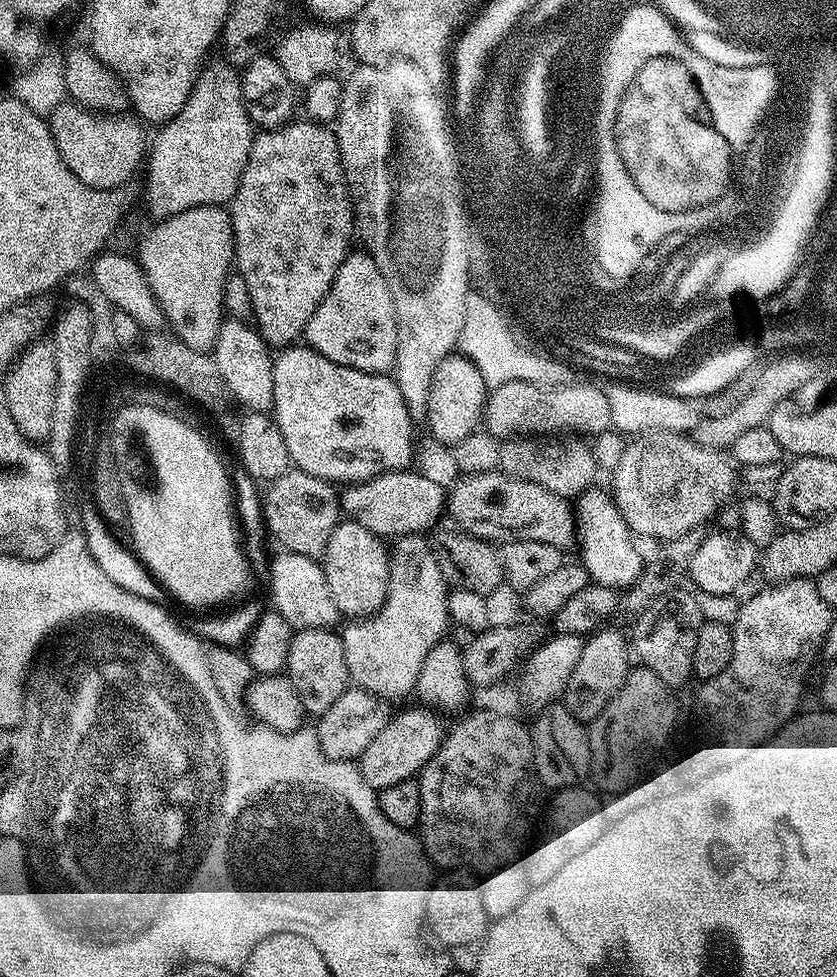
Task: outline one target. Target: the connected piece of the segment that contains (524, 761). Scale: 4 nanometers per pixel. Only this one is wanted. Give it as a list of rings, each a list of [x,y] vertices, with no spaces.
[[[471,712],[463,717],[465,720],[453,732],[451,729],[447,733],[434,758],[430,758],[418,773],[422,798],[418,839],[425,857],[440,868],[491,870],[521,859],[529,843],[532,823],[540,812],[541,789],[536,779],[529,725],[504,712]]]

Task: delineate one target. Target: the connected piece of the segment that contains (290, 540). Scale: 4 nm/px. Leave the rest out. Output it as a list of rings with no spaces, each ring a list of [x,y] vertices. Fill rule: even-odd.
[[[289,470],[278,479],[271,481],[267,485],[268,493],[263,493],[264,522],[271,539],[274,538],[280,543],[279,547],[285,552],[302,554],[311,560],[320,560],[323,557],[326,546],[330,542],[330,534],[340,524],[342,519],[342,509],[337,489],[331,483],[314,474],[306,474],[299,470]]]

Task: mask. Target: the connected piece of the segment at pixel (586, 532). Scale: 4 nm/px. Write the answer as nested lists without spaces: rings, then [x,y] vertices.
[[[599,486],[586,489],[575,497],[574,511],[579,559],[588,571],[589,581],[617,590],[631,588],[643,571],[646,560],[640,557],[637,537],[630,530],[626,518],[622,518],[611,491],[604,489],[603,492]]]

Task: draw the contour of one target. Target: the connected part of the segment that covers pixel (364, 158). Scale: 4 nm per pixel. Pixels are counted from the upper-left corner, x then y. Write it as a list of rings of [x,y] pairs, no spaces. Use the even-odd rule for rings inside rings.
[[[393,59],[391,62],[381,64],[360,64],[345,79],[340,93],[340,112],[334,121],[336,141],[340,147],[340,161],[344,167],[344,179],[348,182],[348,190],[354,205],[354,224],[358,229],[358,236],[364,239],[363,247],[369,256],[374,258],[378,270],[386,278],[390,286],[390,294],[394,298],[394,310],[398,322],[398,346],[396,347],[396,366],[394,379],[398,390],[402,390],[402,398],[406,402],[406,410],[411,414],[413,421],[424,422],[428,418],[430,406],[430,390],[434,382],[434,374],[438,366],[457,351],[462,326],[466,322],[466,302],[470,291],[468,278],[469,269],[469,219],[460,213],[460,200],[456,200],[456,164],[452,164],[452,150],[448,142],[448,135],[444,128],[444,120],[440,112],[440,104],[437,103],[433,91],[437,85],[433,77],[423,72],[413,64],[411,60]]]

